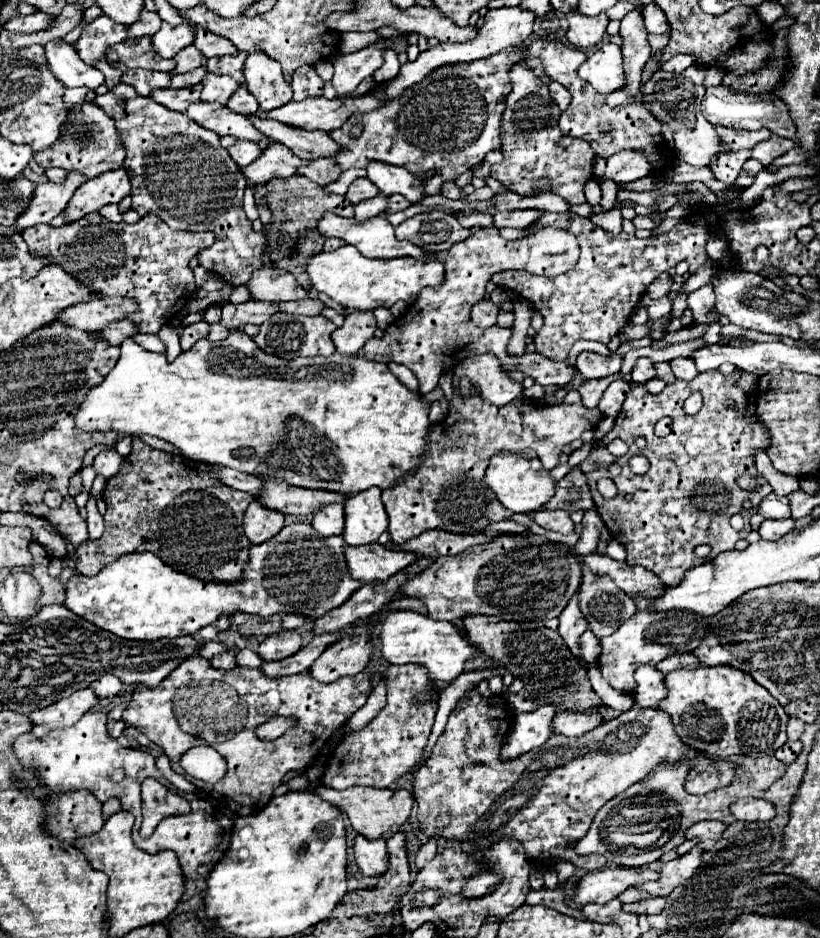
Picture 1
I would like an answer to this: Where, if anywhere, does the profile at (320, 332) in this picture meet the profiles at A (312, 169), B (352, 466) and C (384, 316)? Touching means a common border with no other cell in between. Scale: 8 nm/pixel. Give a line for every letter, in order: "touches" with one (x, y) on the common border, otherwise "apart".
A: apart
B: touches (277, 355)
C: apart

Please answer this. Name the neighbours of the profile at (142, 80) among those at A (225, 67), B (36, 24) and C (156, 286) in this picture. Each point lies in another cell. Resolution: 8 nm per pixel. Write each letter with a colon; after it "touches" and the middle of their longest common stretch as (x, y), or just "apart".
A: apart
B: apart
C: apart

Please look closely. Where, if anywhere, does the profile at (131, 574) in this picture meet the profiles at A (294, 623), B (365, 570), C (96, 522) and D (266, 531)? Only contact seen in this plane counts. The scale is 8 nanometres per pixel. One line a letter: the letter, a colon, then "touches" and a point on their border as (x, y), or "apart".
A: touches (295, 613)
B: touches (347, 567)
C: apart
D: touches (271, 538)

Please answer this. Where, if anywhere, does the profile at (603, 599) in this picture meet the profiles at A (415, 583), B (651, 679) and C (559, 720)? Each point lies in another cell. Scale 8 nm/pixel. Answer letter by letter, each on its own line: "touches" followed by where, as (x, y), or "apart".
A: touches (581, 578)
B: apart
C: apart

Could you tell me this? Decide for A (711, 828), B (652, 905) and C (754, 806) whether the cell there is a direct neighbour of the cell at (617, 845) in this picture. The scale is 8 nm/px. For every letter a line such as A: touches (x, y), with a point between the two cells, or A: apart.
A: touches (704, 820)
B: apart
C: touches (740, 799)

